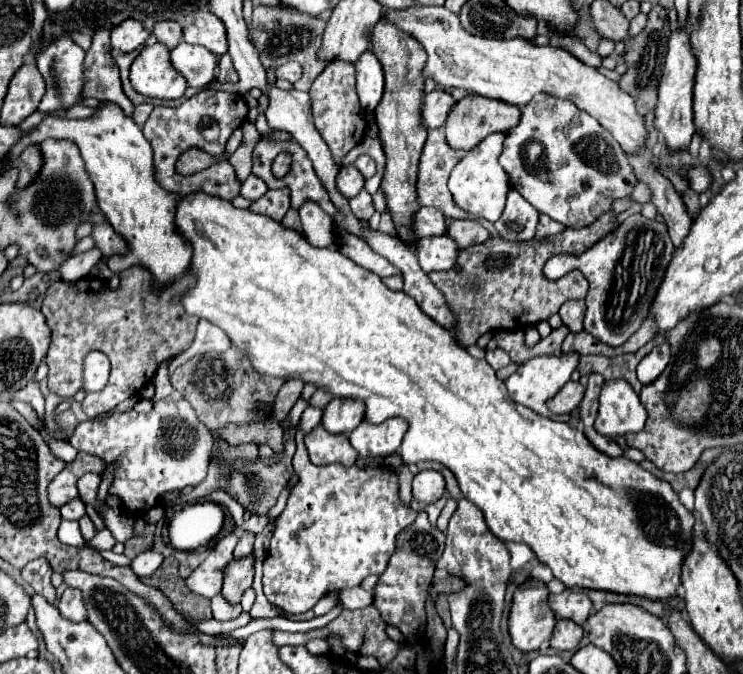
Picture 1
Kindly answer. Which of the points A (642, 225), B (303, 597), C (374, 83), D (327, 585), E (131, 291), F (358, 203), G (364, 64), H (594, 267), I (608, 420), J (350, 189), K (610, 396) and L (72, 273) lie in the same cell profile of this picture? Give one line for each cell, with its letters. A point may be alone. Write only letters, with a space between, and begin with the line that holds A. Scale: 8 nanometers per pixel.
A H
B D
C G
E
F
I K
J
L

